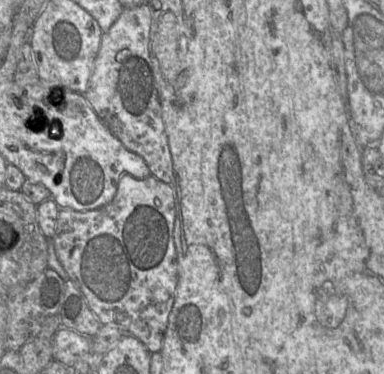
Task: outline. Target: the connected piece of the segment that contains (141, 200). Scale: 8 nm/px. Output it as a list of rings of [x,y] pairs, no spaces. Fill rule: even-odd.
[[[122,174],[113,200],[88,211],[60,209],[52,238],[64,270],[83,293],[101,325],[116,326],[123,335],[138,338],[149,352],[160,352],[178,284],[177,253],[173,238],[175,223],[174,187],[149,175],[136,179]]]

